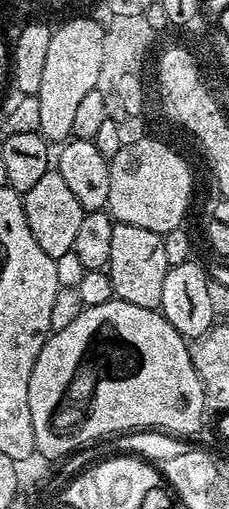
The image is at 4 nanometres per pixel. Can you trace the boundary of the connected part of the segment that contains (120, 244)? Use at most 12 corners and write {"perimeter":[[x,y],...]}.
{"perimeter":[[114,222],[106,270],[115,298],[157,310],[163,235]]}

